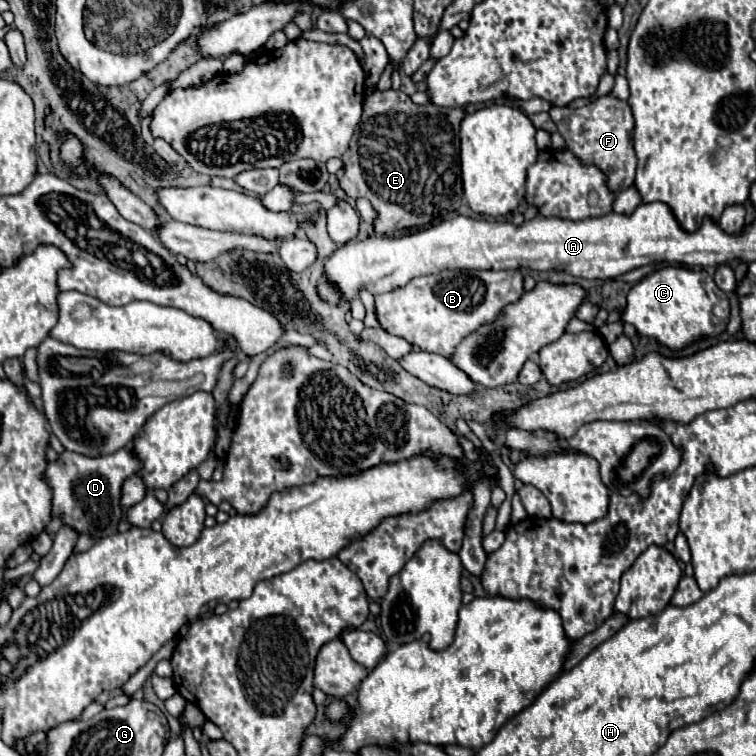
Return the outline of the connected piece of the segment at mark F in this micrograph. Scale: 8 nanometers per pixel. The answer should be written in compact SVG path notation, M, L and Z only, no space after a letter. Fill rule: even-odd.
M601 95L589 101L583 107L551 107L549 115L553 123L557 125L557 131L565 139L565 145L583 161L583 163L593 163L601 167L609 175L609 189L619 193L629 187L633 187L633 177L637 169L637 157L633 153L633 115L629 109L627 101L621 101L617 97Z

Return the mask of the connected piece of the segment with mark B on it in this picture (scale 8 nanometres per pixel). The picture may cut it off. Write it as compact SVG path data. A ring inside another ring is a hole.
M519 269L501 271L441 271L429 277L415 277L409 285L375 297L381 327L403 337L421 351L451 357L453 349L481 325L497 321L501 309L523 297L523 273Z

